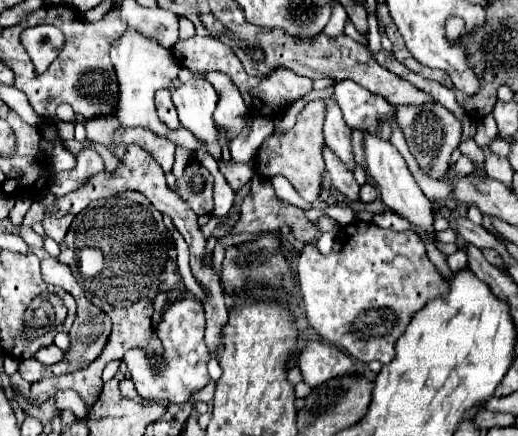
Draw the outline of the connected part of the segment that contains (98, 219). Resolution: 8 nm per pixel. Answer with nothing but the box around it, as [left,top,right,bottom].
[29,192,181,408]

